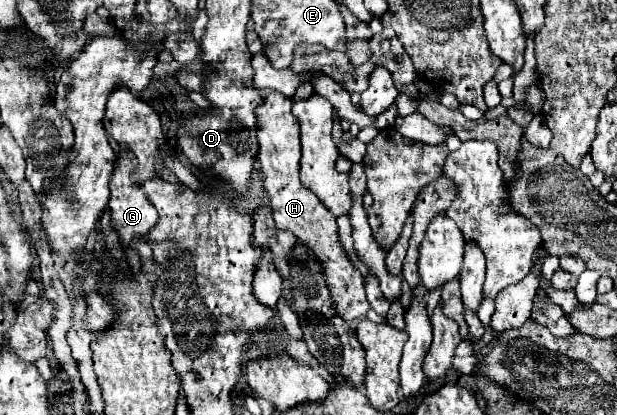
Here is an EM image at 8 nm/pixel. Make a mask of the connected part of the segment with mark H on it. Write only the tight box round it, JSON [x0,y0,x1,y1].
[257,91,369,323]

